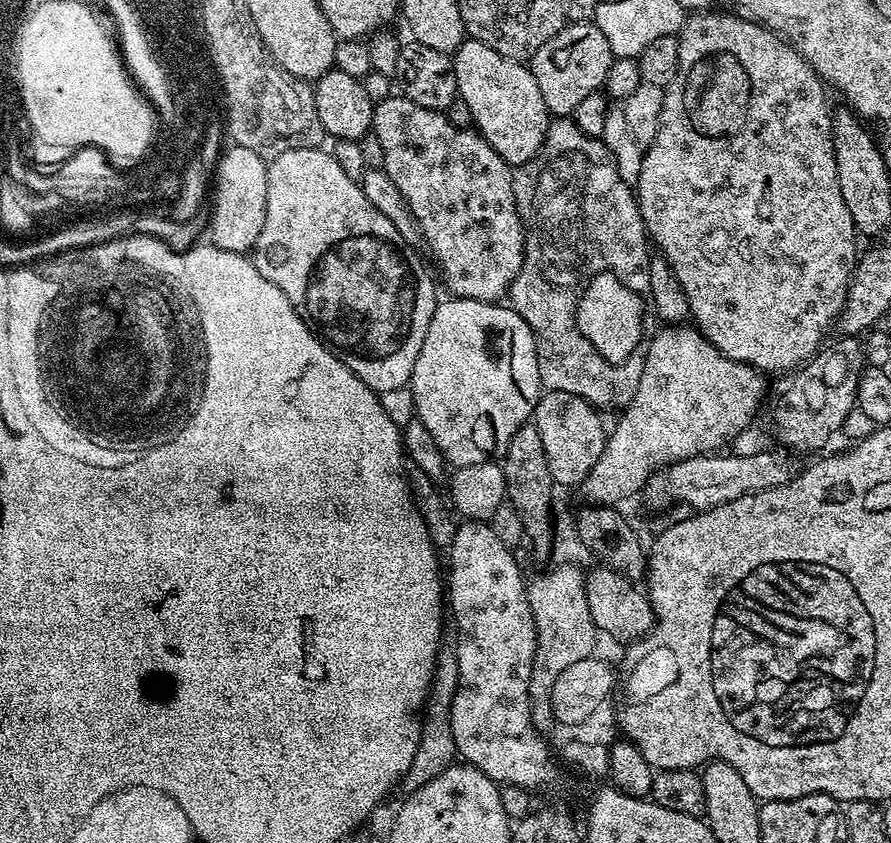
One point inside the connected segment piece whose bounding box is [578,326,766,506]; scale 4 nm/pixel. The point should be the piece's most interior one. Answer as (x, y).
(690, 400)

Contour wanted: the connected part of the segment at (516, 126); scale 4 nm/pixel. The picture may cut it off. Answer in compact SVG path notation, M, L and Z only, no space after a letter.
M466 38L452 56L459 99L470 108L472 124L486 143L509 166L529 164L538 154L548 132L550 113L542 102L542 90L534 82L534 74L527 63L511 60L482 42Z

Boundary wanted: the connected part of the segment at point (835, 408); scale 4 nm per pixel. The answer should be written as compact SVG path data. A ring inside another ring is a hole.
M852 336L827 343L803 365L774 410L774 428L789 449L812 450L838 431L855 409L857 384L866 366L863 343Z

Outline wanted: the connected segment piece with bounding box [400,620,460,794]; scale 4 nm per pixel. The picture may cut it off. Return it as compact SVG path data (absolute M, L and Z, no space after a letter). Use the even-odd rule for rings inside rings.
M445 621L442 634L440 635L438 654L435 656L435 670L431 680L431 690L428 693L428 702L425 705L423 734L420 736L418 753L414 756L414 762L411 763L411 768L401 777L401 787L405 788L405 793L411 794L416 792L426 782L432 780L442 770L451 767L455 761L457 751L456 743L454 742L452 728L452 704L453 696L457 692L457 686L460 684L460 635L457 632L455 621Z

